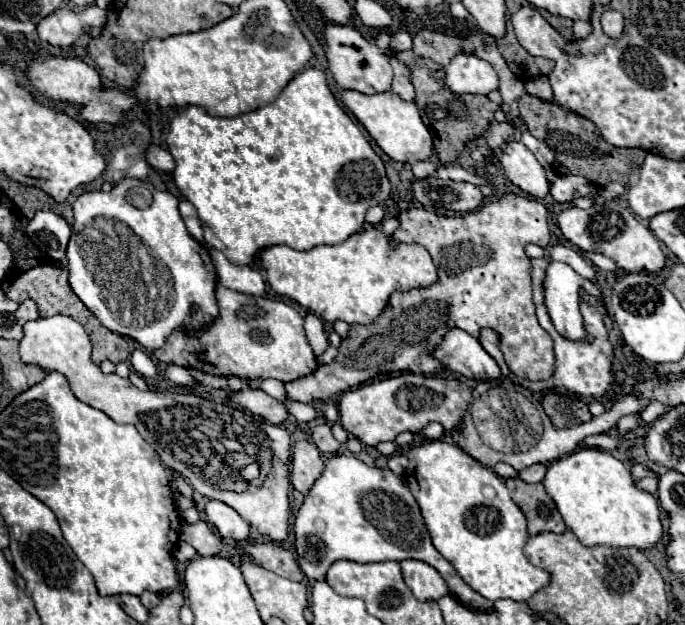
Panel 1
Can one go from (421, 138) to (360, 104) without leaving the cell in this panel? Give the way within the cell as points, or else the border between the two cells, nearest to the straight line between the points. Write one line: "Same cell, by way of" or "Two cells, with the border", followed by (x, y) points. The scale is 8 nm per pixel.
Same cell, by way of (388, 126)

